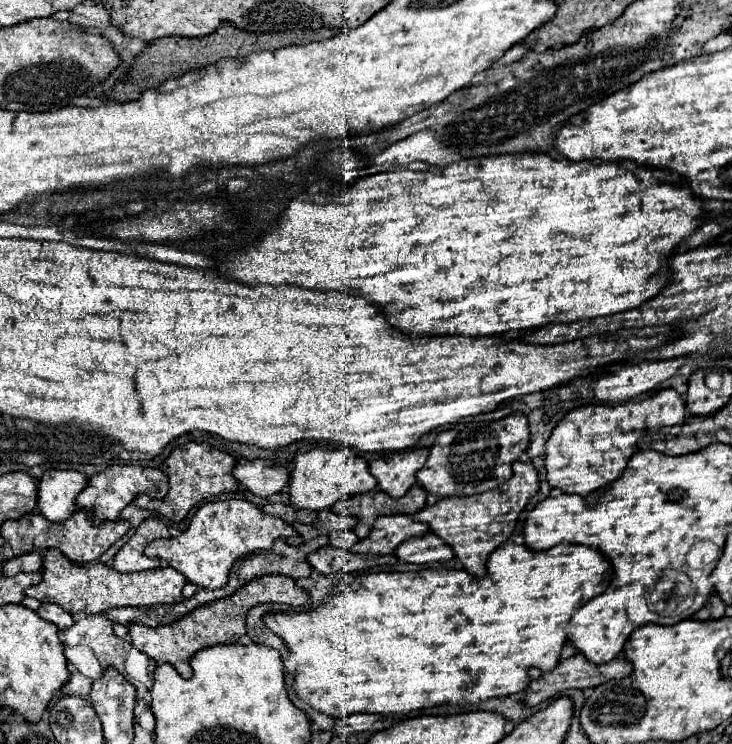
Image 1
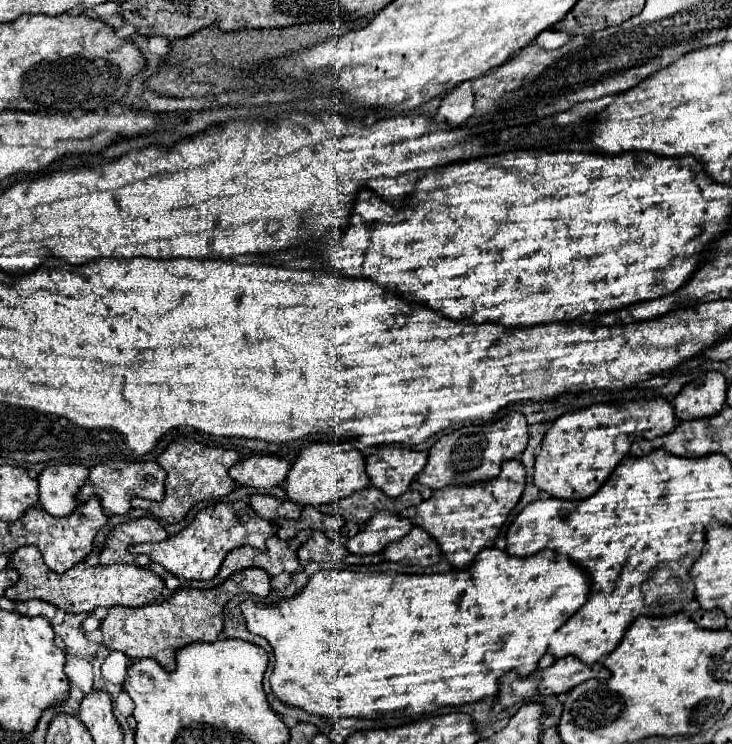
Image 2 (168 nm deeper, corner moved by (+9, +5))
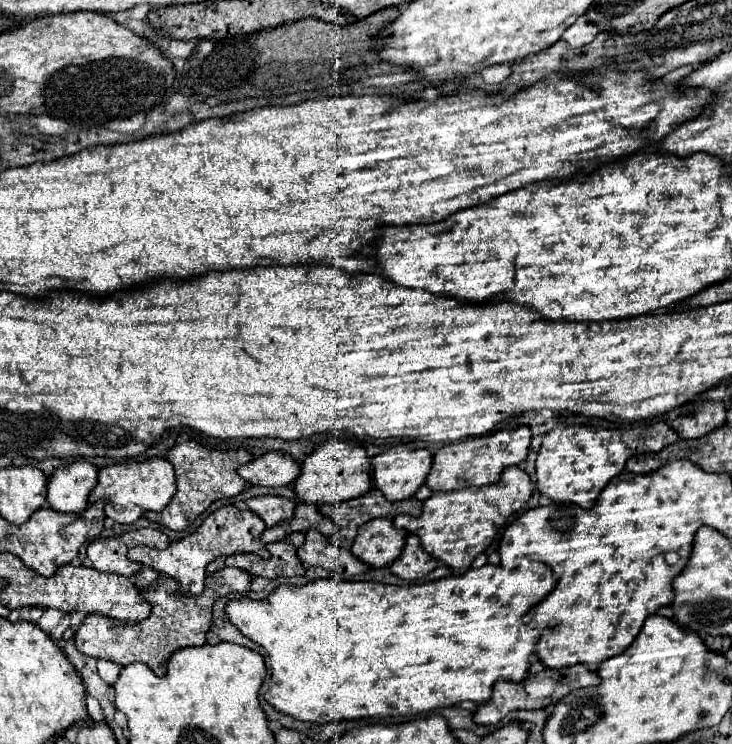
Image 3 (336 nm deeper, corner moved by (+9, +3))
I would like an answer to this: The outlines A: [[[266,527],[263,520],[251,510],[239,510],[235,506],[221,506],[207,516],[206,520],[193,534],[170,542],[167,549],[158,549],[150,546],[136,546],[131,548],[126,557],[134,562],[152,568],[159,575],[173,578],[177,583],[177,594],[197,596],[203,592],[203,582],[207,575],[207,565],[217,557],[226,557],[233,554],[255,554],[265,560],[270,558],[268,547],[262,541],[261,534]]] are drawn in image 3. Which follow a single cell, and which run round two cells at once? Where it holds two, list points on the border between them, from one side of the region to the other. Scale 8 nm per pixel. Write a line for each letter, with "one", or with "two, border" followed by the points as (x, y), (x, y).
A: one

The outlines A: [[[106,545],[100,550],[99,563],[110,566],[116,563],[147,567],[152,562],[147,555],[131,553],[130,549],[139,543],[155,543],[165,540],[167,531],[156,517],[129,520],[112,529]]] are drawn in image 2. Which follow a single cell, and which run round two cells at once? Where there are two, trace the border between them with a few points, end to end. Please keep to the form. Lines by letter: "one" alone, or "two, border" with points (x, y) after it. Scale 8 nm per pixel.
A: one

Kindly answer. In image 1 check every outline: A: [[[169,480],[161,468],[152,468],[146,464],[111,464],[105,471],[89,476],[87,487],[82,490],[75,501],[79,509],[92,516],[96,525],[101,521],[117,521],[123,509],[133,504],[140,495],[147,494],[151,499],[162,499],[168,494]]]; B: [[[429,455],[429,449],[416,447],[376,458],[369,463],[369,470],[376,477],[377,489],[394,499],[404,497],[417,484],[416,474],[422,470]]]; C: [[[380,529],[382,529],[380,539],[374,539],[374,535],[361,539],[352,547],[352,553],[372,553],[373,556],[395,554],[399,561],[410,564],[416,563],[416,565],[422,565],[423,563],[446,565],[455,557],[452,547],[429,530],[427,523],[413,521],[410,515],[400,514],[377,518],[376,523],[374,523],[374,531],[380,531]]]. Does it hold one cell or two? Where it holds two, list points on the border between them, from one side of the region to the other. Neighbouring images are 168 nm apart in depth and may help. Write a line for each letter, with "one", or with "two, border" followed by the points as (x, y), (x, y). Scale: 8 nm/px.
A: one
B: one
C: two, border (429, 530), (404, 540), (394, 550), (395, 553)

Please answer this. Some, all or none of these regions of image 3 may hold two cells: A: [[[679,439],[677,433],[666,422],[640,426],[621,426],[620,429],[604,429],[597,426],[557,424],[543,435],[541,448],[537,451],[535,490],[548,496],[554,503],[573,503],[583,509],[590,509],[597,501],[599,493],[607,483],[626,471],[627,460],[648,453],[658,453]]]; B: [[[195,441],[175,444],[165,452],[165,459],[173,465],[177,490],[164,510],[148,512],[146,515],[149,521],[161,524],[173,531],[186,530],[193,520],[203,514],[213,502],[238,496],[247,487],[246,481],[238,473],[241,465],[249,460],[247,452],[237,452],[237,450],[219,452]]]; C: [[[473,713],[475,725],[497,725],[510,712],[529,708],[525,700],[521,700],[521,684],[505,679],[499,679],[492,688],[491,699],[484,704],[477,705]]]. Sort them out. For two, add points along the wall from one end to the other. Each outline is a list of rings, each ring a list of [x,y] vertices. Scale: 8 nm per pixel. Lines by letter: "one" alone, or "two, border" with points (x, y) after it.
A: one
B: one
C: one

